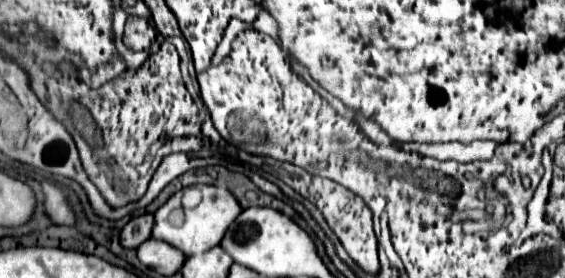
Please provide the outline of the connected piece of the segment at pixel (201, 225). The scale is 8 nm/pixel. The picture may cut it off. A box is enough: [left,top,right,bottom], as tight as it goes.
[152,185,240,257]

